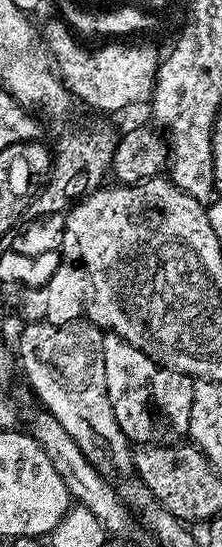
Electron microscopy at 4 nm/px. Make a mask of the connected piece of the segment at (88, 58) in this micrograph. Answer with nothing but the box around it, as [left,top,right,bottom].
[41,21,161,113]

